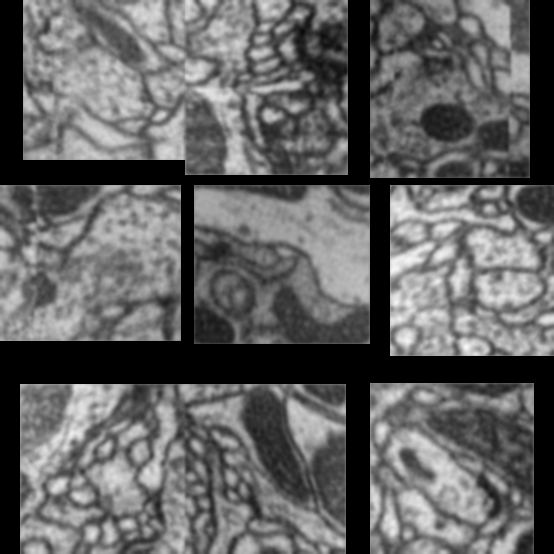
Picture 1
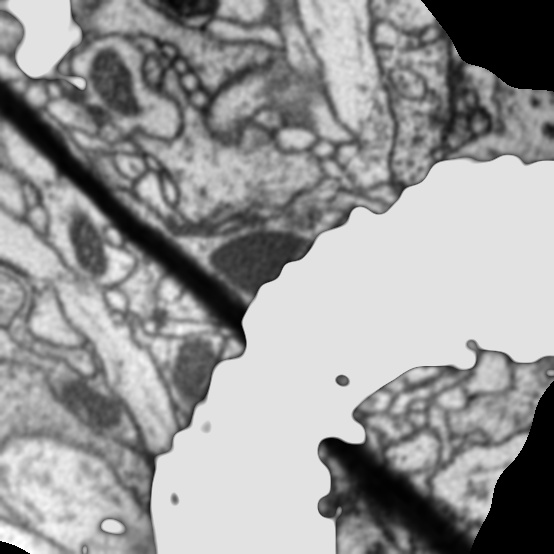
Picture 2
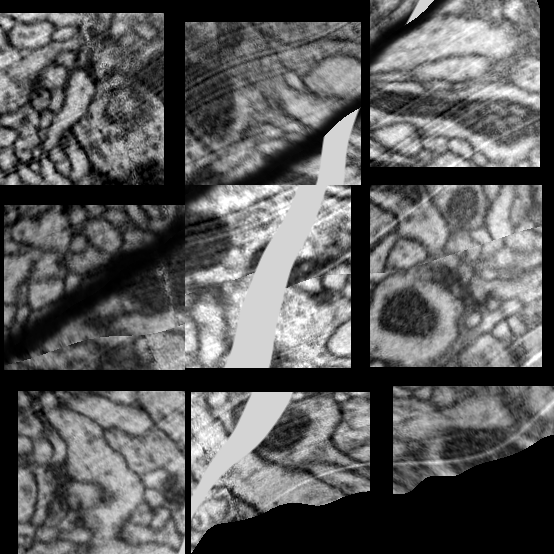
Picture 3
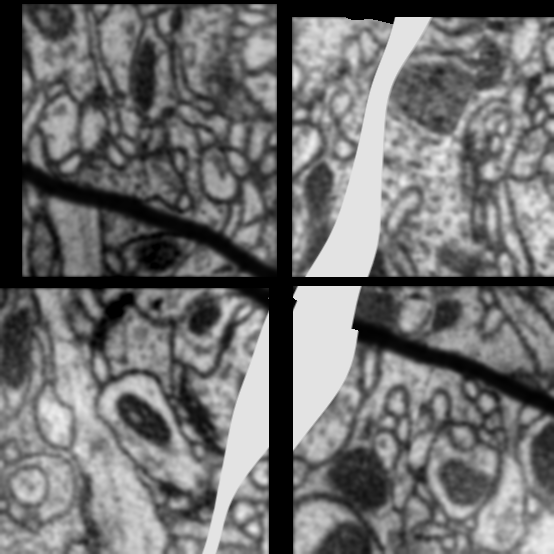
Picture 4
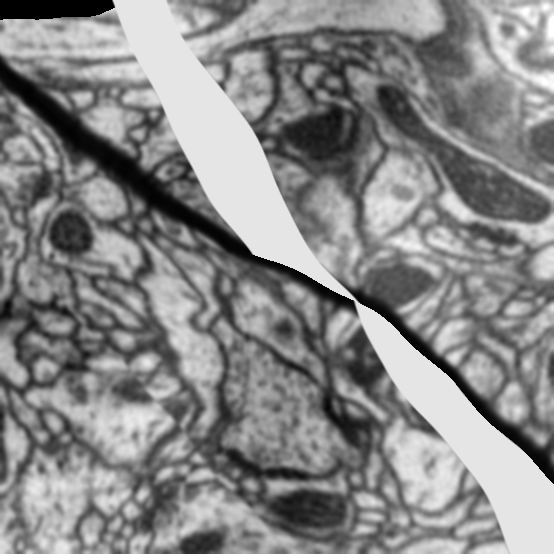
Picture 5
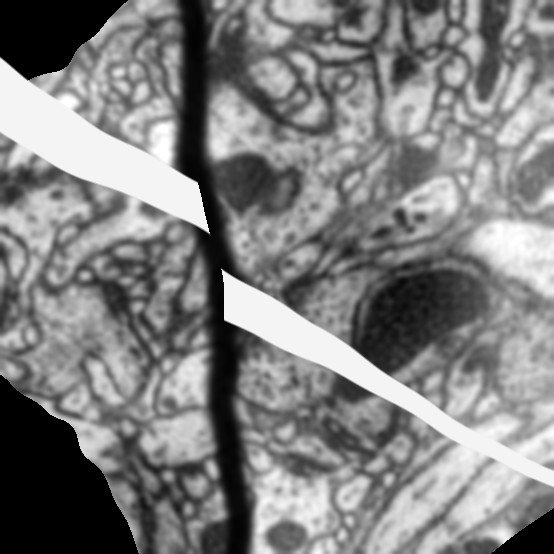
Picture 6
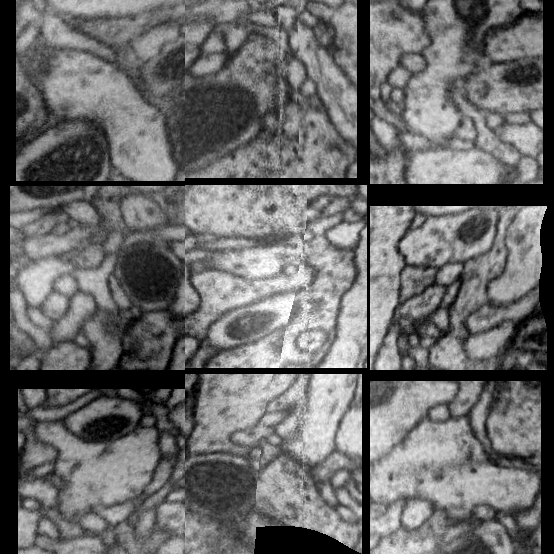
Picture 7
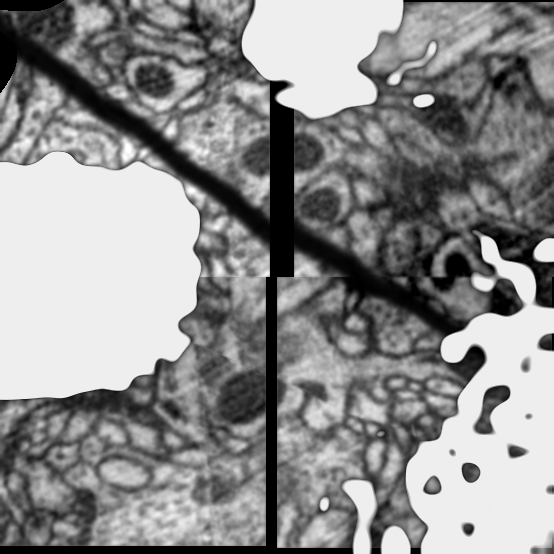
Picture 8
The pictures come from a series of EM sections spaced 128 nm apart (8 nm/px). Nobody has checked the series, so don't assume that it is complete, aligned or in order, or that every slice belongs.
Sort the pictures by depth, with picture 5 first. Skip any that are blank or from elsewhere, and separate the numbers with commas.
5, 7, 6, 3, 2, 4, 8, 1

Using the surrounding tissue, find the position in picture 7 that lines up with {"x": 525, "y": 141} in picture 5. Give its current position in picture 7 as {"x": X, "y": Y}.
{"x": 20, "y": 104}

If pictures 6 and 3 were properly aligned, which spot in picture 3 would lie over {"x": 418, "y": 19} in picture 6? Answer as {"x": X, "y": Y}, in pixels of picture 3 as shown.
{"x": 439, "y": 196}

